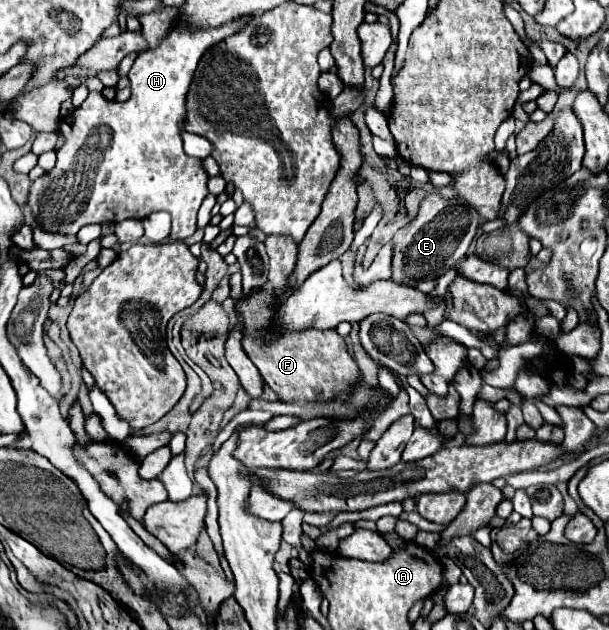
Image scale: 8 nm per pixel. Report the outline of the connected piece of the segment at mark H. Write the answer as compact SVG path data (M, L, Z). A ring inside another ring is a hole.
M237 17L237 21L231 21L229 25L219 25L217 29L201 29L201 33L189 33L189 29L181 29L181 25L177 25L159 43L157 49L145 51L135 59L129 71L129 79L133 79L133 93L125 103L109 101L99 91L91 91L81 107L77 107L69 117L61 119L59 131L65 141L63 147L59 147L57 151L57 165L49 173L39 177L29 191L27 205L39 227L61 235L75 235L79 227L89 223L119 223L123 219L143 219L153 211L167 211L173 219L173 241L191 237L197 229L197 211L209 193L209 175L203 169L201 159L189 157L183 151L181 123L187 117L185 103L189 85L205 49L233 33L239 33L241 27L245 27L245 23L249 23L251 19L253 17ZM67 187L69 191L77 189L77 193L73 193L73 197L69 195L69 199L79 199L83 205L81 209L67 209Z

